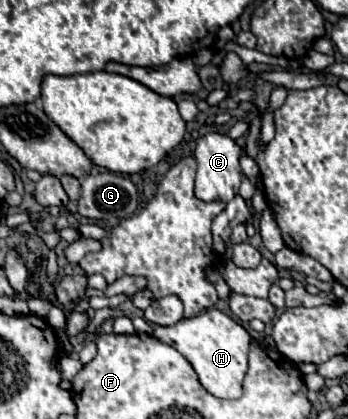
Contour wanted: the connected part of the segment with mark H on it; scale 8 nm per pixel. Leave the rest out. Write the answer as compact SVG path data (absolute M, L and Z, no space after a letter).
M210 309L192 319L182 319L176 325L156 325L152 335L158 341L180 351L180 355L186 357L186 361L196 371L200 385L214 397L238 399L242 395L242 381L248 367L248 345L252 337L240 323L236 323L218 309Z

